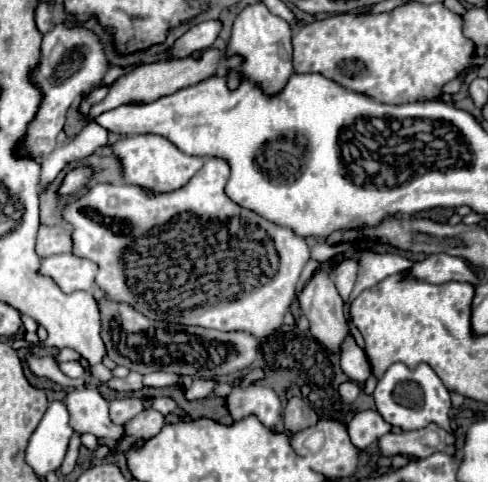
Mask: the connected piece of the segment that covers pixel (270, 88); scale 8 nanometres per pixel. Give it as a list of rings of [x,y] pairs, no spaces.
[[[265,3],[247,5],[231,27],[231,37],[227,41],[227,55],[239,55],[243,61],[235,69],[227,69],[227,87],[239,87],[241,79],[255,83],[265,95],[279,95],[287,79],[293,75],[293,49],[291,49],[291,27],[285,19],[269,13]]]

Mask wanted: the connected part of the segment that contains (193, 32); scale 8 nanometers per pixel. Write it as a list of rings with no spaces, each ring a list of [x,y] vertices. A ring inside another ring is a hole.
[[[203,21],[199,25],[193,25],[181,39],[177,39],[173,47],[175,57],[187,57],[193,51],[209,49],[215,43],[221,27],[221,21]]]

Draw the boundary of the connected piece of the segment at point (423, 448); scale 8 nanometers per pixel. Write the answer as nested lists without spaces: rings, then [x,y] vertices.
[[[429,425],[429,427],[419,429],[419,431],[403,431],[399,435],[397,433],[387,433],[377,441],[377,449],[383,457],[393,457],[397,453],[413,455],[413,457],[427,457],[427,455],[433,455],[437,451],[445,451],[445,445],[453,445],[453,443],[455,443],[453,435],[449,435],[445,429],[441,429],[437,425]]]

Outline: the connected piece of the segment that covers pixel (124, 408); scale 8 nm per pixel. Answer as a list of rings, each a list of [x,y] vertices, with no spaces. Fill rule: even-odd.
[[[135,397],[115,399],[109,403],[109,409],[111,409],[111,421],[117,425],[125,425],[129,419],[133,419],[143,411],[143,401]]]

